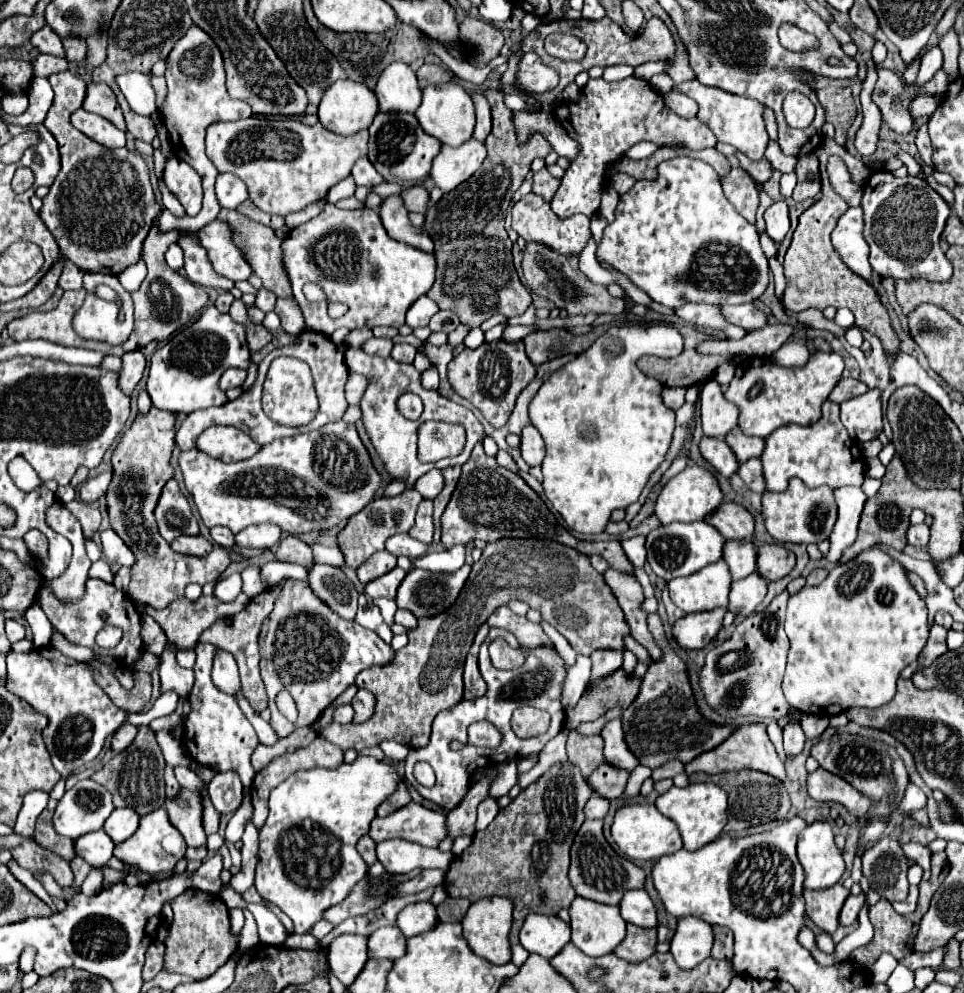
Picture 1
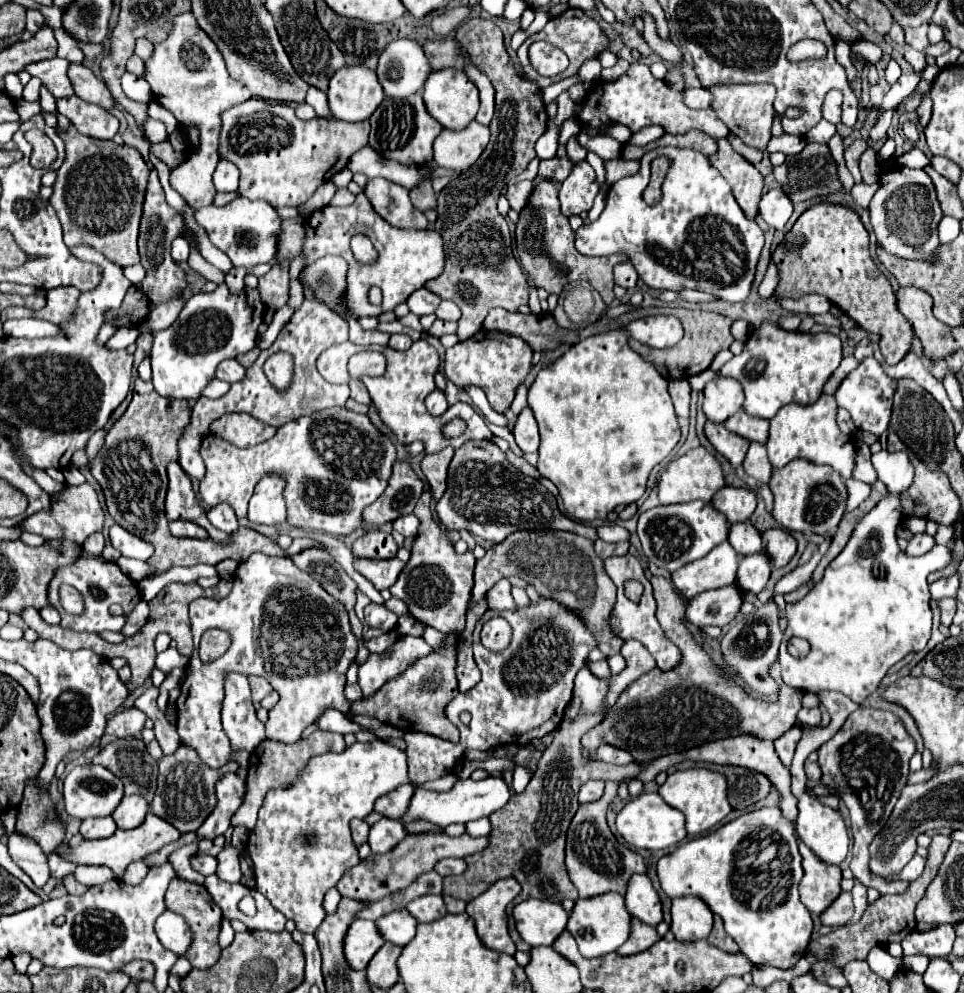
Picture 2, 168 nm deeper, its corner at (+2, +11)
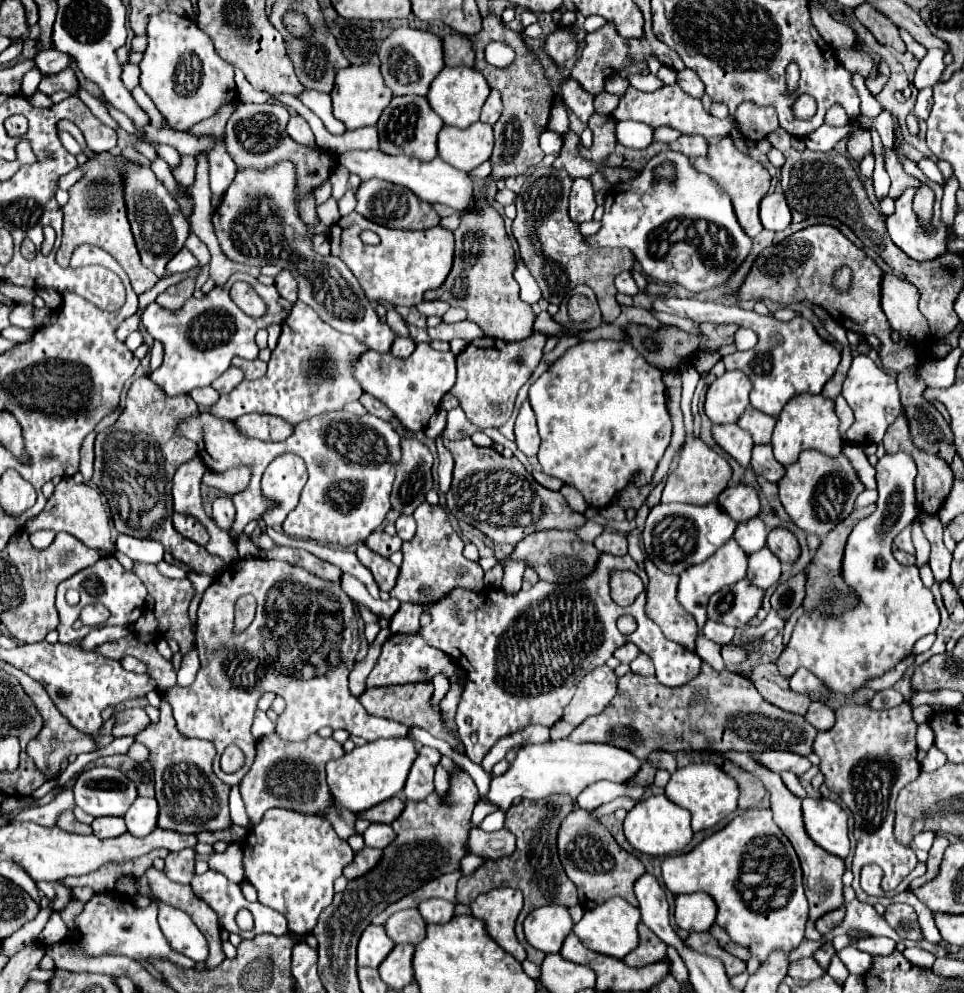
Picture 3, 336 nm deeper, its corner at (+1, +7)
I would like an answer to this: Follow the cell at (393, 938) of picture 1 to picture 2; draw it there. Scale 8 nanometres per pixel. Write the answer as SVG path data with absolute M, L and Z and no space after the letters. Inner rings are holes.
M397 910L397 912L385 914L379 920L375 920L375 924L387 942L405 946L407 942L411 942L415 938L417 920L407 910Z

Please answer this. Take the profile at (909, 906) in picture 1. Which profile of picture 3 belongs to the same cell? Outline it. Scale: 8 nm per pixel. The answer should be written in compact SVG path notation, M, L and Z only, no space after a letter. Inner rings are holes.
M900 704L890 710L872 710L868 706L842 706L836 712L836 724L828 732L818 732L814 740L814 752L820 756L820 772L824 774L824 784L836 792L842 802L854 814L854 838L858 838L852 872L854 882L852 888L862 902L868 904L880 903L888 907L894 903L910 904L922 928L922 938L932 944L940 944L940 932L936 928L932 912L912 894L900 892L891 898L868 896L860 888L860 870L866 864L878 864L884 870L881 886L885 891L891 891L906 878L914 866L918 864L912 848L896 844L892 836L894 828L894 806L900 788L908 782L914 782L920 774L920 764L916 760L916 728L918 724L912 720L912 708L908 704Z

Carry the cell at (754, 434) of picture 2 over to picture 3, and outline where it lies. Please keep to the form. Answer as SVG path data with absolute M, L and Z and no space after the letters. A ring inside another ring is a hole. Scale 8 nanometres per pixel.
M748 406L746 412L738 420L738 426L752 434L754 444L768 444L770 436L772 436L772 430L774 430L774 424L776 424L776 418L760 414L752 406Z

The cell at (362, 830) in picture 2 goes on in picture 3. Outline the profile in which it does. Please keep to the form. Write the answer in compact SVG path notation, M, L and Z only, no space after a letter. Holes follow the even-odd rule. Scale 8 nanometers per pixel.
M268 734L258 740L256 744L256 758L250 768L250 772L240 782L240 794L250 818L250 824L258 824L262 820L262 814L274 806L278 808L290 808L290 810L302 810L302 812L318 812L326 810L330 814L330 822L334 822L334 830L340 838L348 840L356 834L354 822L356 814L342 810L330 810L330 792L326 786L326 774L324 766L328 760L340 758L344 754L344 748L334 738L320 738L318 734L312 734L306 738L306 742L282 742L278 734Z

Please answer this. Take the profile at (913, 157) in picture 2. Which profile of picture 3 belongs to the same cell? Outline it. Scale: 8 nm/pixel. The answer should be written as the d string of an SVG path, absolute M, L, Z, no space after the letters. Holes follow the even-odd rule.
M924 158L918 162L918 168L920 168L930 180L934 180L934 182L938 182L938 184L944 184L944 178L942 178L942 174L940 174L940 170L938 170L938 166L936 166L934 160Z

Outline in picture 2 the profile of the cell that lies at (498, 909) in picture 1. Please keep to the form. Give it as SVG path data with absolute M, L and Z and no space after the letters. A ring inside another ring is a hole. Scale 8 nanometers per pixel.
M503 878L467 904L467 914L475 920L477 934L487 948L511 956L517 952L507 930L507 904L519 892L521 886L513 878Z

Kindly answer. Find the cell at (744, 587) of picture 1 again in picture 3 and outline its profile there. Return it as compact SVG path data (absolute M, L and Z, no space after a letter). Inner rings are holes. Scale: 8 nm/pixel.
M762 548L754 554L748 556L748 574L746 578L750 582L754 582L754 586L766 590L770 586L774 586L780 578L780 562L778 558L768 550Z

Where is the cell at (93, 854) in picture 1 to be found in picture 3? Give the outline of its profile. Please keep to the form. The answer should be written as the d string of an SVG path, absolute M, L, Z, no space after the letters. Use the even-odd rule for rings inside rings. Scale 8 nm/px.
M94 818L92 822L92 834L98 838L116 838L124 832L124 818Z

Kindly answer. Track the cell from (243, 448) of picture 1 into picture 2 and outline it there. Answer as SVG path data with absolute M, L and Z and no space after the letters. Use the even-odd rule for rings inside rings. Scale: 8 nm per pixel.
M225 414L211 424L211 432L229 440L239 448L255 446L273 438L277 428L253 418L251 414Z

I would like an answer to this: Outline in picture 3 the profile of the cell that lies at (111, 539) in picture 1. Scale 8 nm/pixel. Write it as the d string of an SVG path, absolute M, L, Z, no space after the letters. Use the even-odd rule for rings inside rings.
M120 534L116 542L118 542L116 550L126 554L128 558L132 558L134 562L158 564L164 556L164 548L160 546L160 542L154 542L154 540L140 540L140 538Z

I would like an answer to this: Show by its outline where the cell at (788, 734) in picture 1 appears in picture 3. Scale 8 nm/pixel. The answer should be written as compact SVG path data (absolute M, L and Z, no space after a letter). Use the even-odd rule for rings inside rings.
M784 770L780 776L782 776L782 780L784 780L784 784L788 786L788 790L790 790L790 792L794 792L794 794L796 794L796 796L800 796L800 798L804 798L804 796L806 796L806 792L804 792L804 788L802 788L802 784L800 784L800 778L798 778L794 772Z

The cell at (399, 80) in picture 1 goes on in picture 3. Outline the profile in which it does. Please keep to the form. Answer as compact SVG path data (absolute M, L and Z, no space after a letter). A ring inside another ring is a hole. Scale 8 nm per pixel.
M396 28L380 46L380 72L394 96L402 96L402 94L426 96L430 82L436 78L436 74L442 68L444 68L442 40L430 32Z

